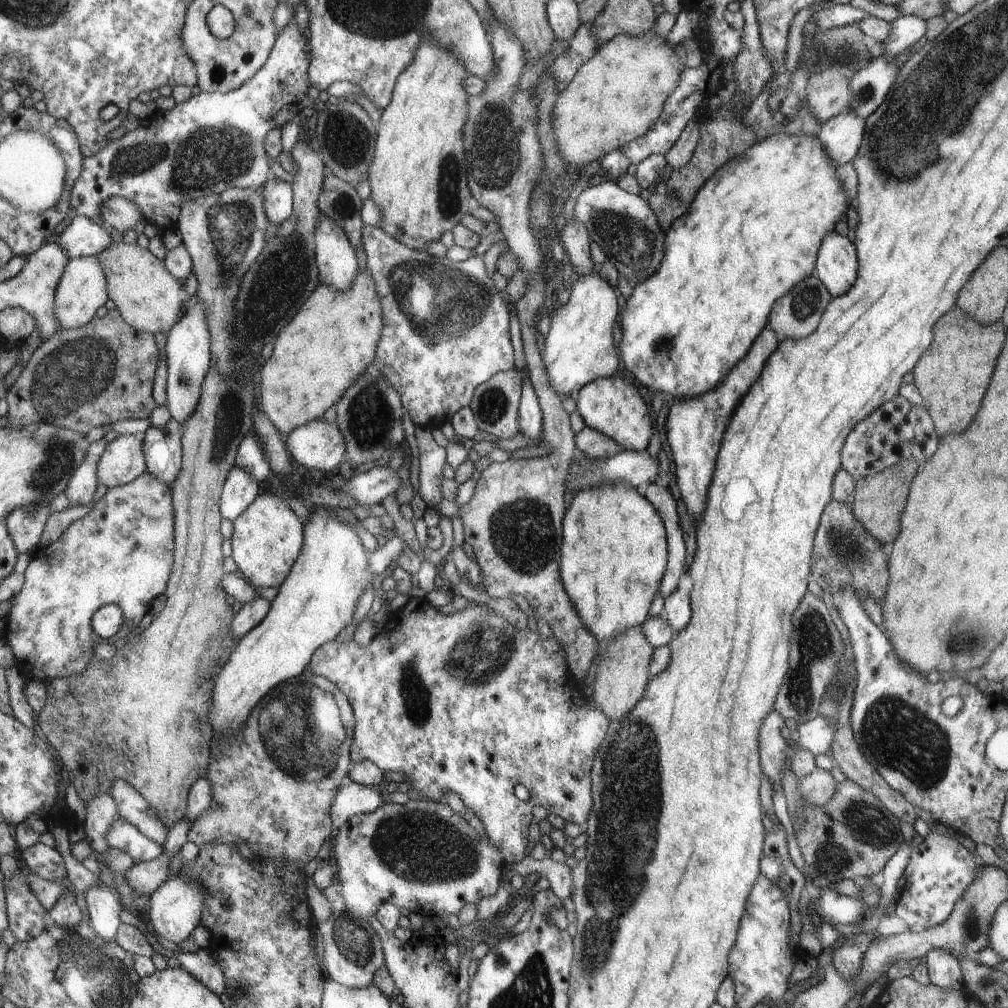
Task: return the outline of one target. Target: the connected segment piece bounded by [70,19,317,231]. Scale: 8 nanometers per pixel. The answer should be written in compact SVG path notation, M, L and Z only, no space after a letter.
M294 19L289 20L281 28L281 34L277 35L275 46L271 50L268 59L265 60L263 66L251 79L246 80L240 87L227 91L226 93L199 91L198 94L190 96L187 100L179 103L175 103L170 110L157 110L152 116L145 119L145 122L139 122L135 130L125 132L125 134L118 138L113 139L111 142L105 145L97 154L93 156L84 157L83 170L78 176L77 182L73 185L71 195L71 206L74 211L74 216L84 215L85 217L102 216L101 207L104 205L108 198L118 196L125 197L129 202L136 204L142 214L146 217L146 222L151 222L151 225L155 226L159 231L167 228L175 228L176 220L180 216L180 208L183 203L188 200L196 199L205 195L218 195L220 192L227 191L228 188L235 187L238 189L259 189L263 186L267 178L267 170L269 170L269 158L267 153L263 152L263 137L271 129L279 129L284 126L285 123L289 123L297 114L299 110L303 110L305 106L313 108L317 102L309 100L307 96L307 62L310 62L310 56L308 55L308 46L305 45L305 37L301 33L301 30L297 27L297 23Z

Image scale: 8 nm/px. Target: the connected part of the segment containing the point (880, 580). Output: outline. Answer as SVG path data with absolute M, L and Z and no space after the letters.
M831 499L825 506L813 539L812 575L813 580L820 588L831 596L842 587L849 585L855 589L861 602L865 598L871 597L876 603L883 604L883 598L890 580L887 554L883 552L883 545L877 539L874 539L853 516L849 503L840 503L835 499Z

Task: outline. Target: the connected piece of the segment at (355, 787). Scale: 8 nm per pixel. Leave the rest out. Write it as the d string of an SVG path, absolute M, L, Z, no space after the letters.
M346 783L333 800L330 815L333 826L339 828L347 818L361 813L368 813L383 804L380 787L359 783Z

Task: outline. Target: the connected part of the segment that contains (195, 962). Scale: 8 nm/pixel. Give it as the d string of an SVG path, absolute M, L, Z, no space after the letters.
M207 948L197 949L193 953L179 953L177 960L181 968L191 973L197 980L201 980L214 993L224 994L226 990L224 972Z

